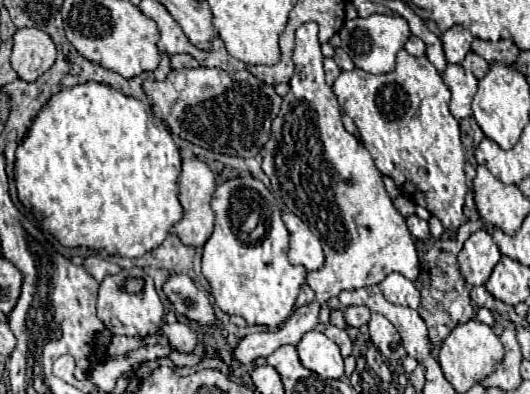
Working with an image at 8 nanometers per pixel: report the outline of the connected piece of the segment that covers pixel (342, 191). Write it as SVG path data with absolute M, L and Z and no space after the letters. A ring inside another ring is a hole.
M304 23L296 31L296 49L294 49L294 65L296 71L290 79L290 91L282 97L280 113L272 121L270 139L262 149L262 169L268 175L272 189L280 195L284 205L290 213L298 215L302 221L308 223L310 231L322 241L324 247L324 267L318 271L310 271L306 283L314 289L316 299L310 305L294 309L294 313L280 325L278 331L266 331L266 333L252 333L240 339L240 343L234 347L232 357L240 365L254 365L258 357L268 357L282 345L298 345L302 335L306 331L316 329L318 325L318 311L320 307L330 299L336 297L344 289L360 289L368 285L378 285L382 279L396 271L414 281L420 274L420 263L416 253L416 241L410 235L406 227L406 219L398 213L398 209L392 205L392 199L388 197L382 181L382 173L378 171L370 151L364 147L362 141L358 141L352 133L348 133L342 125L342 107L332 91L330 85L326 85L324 79L324 55L320 51L318 41L318 25L316 23Z

